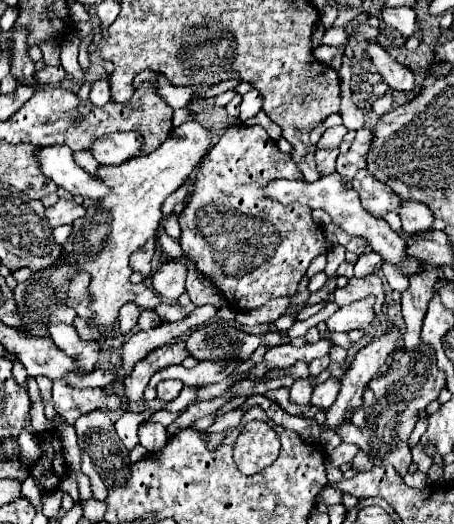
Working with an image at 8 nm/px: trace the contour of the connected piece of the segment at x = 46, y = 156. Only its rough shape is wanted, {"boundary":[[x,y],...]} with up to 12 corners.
{"boundary":[[67,146],[39,148],[43,174],[73,196],[105,198],[111,188],[77,166]]}

